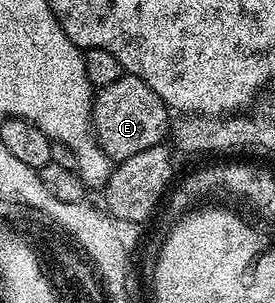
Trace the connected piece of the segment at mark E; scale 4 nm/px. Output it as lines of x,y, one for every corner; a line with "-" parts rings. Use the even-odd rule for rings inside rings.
122,74
119,82
96,89
93,97
93,137
109,155
110,161
120,162
162,143
171,128
169,115
169,105
155,94
155,90
151,90
151,86
147,86
147,82

